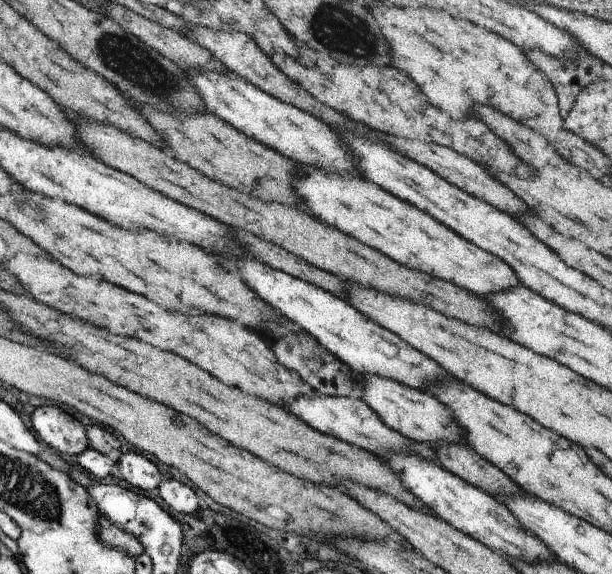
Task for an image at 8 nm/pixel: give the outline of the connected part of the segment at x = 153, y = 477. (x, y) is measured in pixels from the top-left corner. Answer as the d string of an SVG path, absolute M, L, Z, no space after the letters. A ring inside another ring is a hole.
M138 452L119 454L115 459L115 471L120 478L126 480L132 488L138 490L154 490L160 484L160 472L156 464Z

